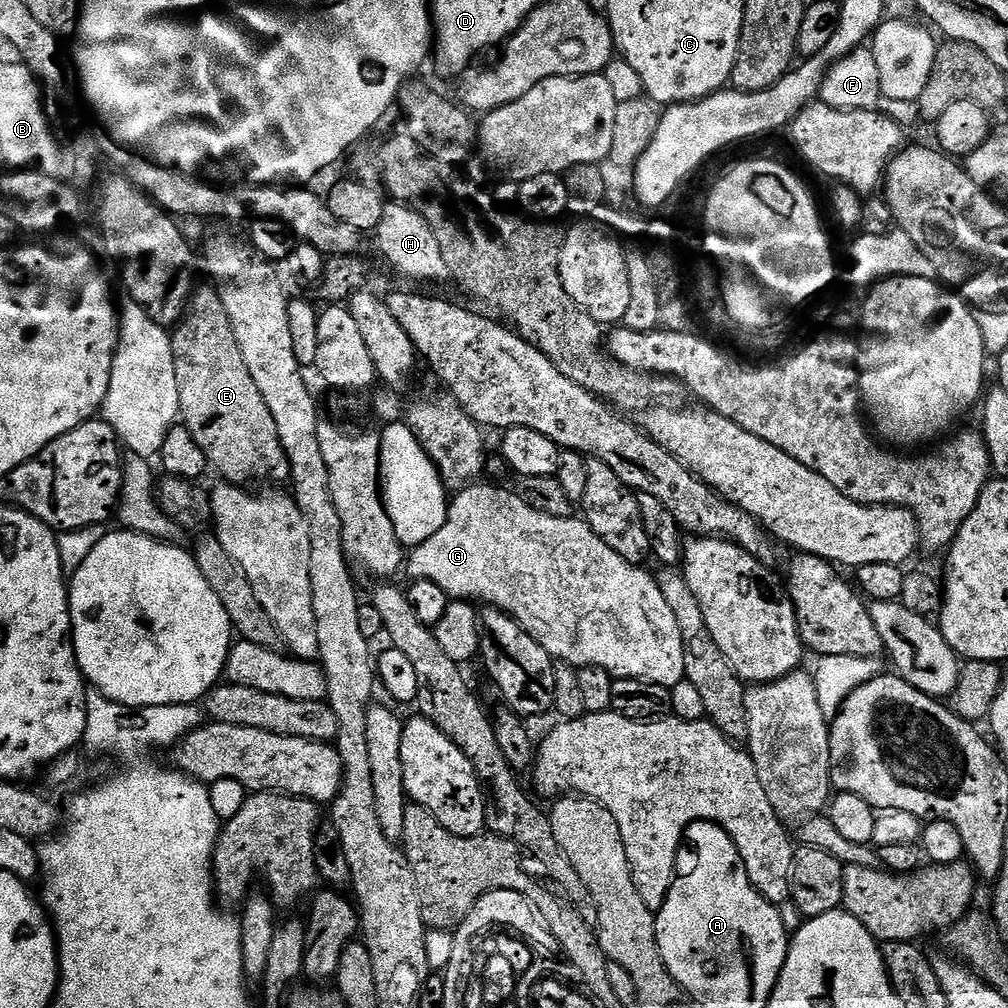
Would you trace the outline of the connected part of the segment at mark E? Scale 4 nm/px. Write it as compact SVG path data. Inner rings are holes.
M197 287L188 301L188 311L184 313L179 324L171 333L173 346L175 377L178 382L178 398L180 399L179 419L184 427L194 434L194 442L202 446L209 465L217 468L232 486L244 486L247 480L273 480L273 485L287 481L290 477L290 462L286 458L286 450L282 450L282 442L278 438L278 426L262 393L258 391L254 378L250 378L250 370L246 370L246 362L242 359L242 350L238 350L238 338L234 338L234 326L230 326L230 314L226 314L226 306L222 306L222 298L215 287Z

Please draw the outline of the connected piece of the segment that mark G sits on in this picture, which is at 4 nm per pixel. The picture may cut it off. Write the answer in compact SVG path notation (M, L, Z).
M473 482L468 487L459 489L451 497L446 514L446 526L442 526L442 530L438 530L434 538L422 542L407 553L406 572L409 572L412 580L438 582L438 586L442 586L442 590L446 590L446 594L452 600L469 602L481 600L479 602L481 605L502 609L508 616L513 616L527 630L530 638L534 638L534 642L538 642L542 650L551 654L553 660L570 664L577 670L586 666L598 666L605 668L614 678L645 680L671 689L685 679L686 658L684 657L682 630L678 630L678 618L674 618L674 610L670 610L659 582L651 571L647 572L647 567L627 564L622 558L618 558L618 554L614 554L614 550L610 550L610 546L606 546L606 542L602 542L602 538L598 538L598 534L594 534L594 530L583 519L554 518L550 514L542 514L534 510L534 506L526 506L526 502L522 502L522 498L518 498L518 494L511 487L495 488L492 484L484 483Z

